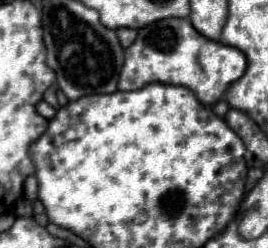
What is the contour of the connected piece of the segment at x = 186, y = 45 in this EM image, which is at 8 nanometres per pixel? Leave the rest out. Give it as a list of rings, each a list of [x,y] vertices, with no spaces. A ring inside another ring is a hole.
[[[167,18],[139,30],[137,40],[125,50],[125,64],[119,78],[119,90],[139,90],[141,86],[161,82],[189,86],[197,100],[205,106],[215,106],[229,84],[245,74],[247,58],[241,50],[201,36],[187,18]]]

